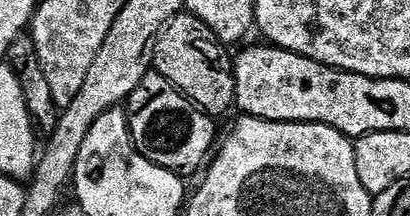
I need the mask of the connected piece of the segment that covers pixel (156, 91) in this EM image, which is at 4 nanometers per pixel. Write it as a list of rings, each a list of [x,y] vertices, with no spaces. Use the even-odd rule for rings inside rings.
[[[148,73],[139,88],[126,100],[125,110],[131,142],[135,150],[149,161],[176,173],[182,172],[182,167],[195,171],[208,162],[216,146],[216,120],[195,106],[165,76]]]

